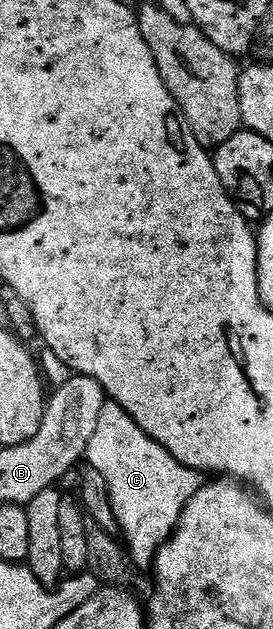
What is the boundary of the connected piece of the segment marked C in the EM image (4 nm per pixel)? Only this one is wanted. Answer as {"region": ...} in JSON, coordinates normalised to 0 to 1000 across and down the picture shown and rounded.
{"region":[[[392,636],[337,704],[322,704],[311,731],[396,766],[410,806],[425,812],[443,859],[476,878],[498,903],[549,908],[586,870],[619,860],[667,824],[674,806],[747,768],[744,754],[659,738],[571,698],[546,695],[440,647],[440,641]]]}

